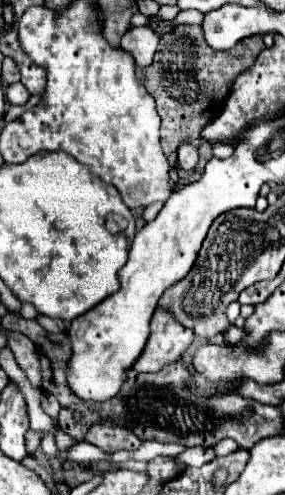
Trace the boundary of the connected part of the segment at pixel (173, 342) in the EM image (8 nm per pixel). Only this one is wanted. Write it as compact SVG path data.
M156 309L150 321L150 339L146 349L134 363L134 371L158 371L164 365L178 361L194 341L194 333L182 327L170 309Z

